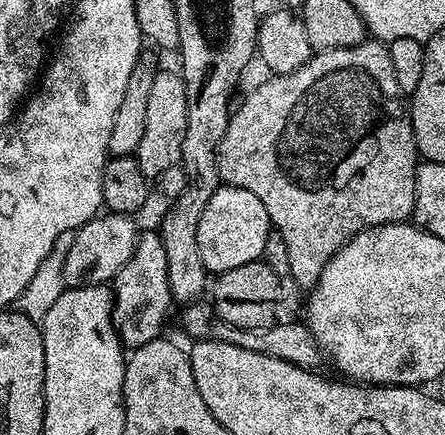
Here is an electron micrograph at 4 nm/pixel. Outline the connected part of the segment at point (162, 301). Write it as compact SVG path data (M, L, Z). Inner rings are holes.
M142 232L132 252L132 260L120 268L112 283L114 296L114 327L123 347L133 348L148 344L163 333L162 321L172 307L168 284L168 255L164 252L161 233Z

